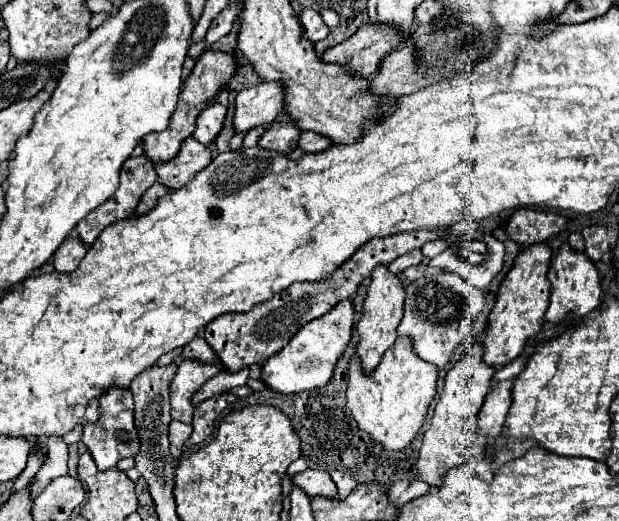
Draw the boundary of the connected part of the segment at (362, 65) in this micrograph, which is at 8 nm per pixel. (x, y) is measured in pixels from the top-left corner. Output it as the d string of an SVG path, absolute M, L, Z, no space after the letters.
M366 23L350 39L330 47L322 55L322 61L350 65L360 77L372 77L380 69L382 59L400 41L404 41L404 37L394 25Z

